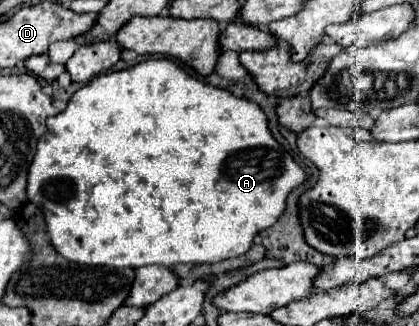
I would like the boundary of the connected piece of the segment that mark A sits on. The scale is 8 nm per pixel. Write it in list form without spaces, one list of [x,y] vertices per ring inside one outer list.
[[[148,59],[122,71],[96,75],[88,85],[78,89],[68,107],[48,117],[48,133],[38,143],[38,151],[28,169],[28,199],[38,205],[46,217],[46,231],[56,251],[68,261],[80,265],[108,265],[108,267],[144,267],[144,265],[178,265],[178,263],[216,263],[230,257],[244,255],[254,237],[274,225],[286,209],[286,199],[292,189],[306,179],[304,169],[290,157],[290,153],[274,139],[268,129],[268,117],[262,107],[250,99],[234,97],[226,89],[212,87],[192,75],[170,59]]]

